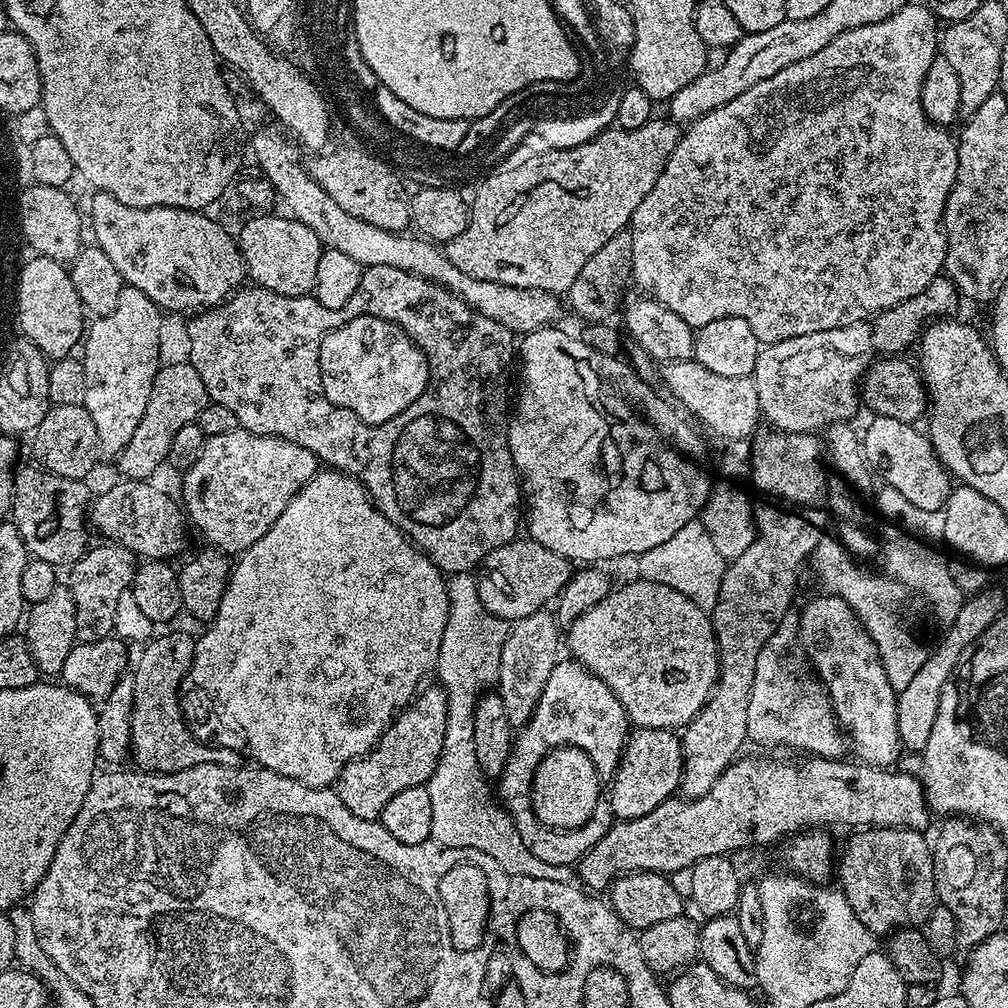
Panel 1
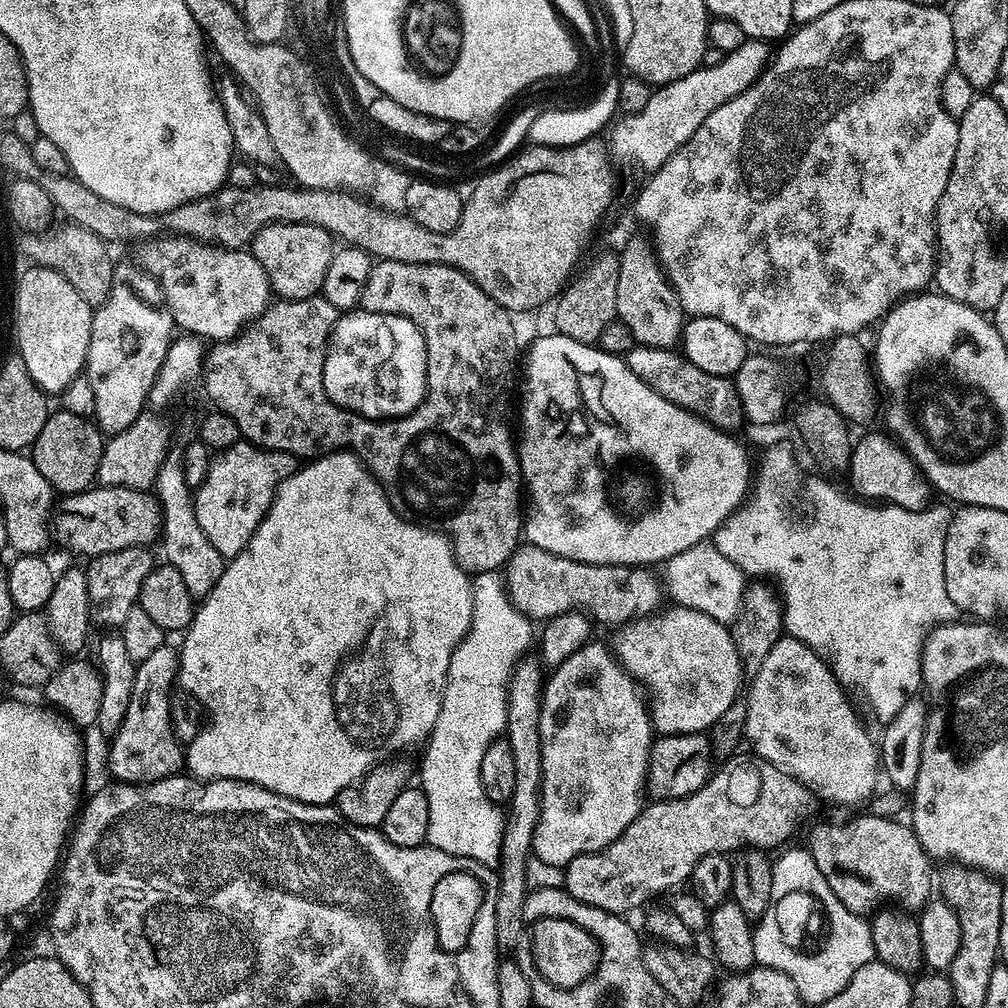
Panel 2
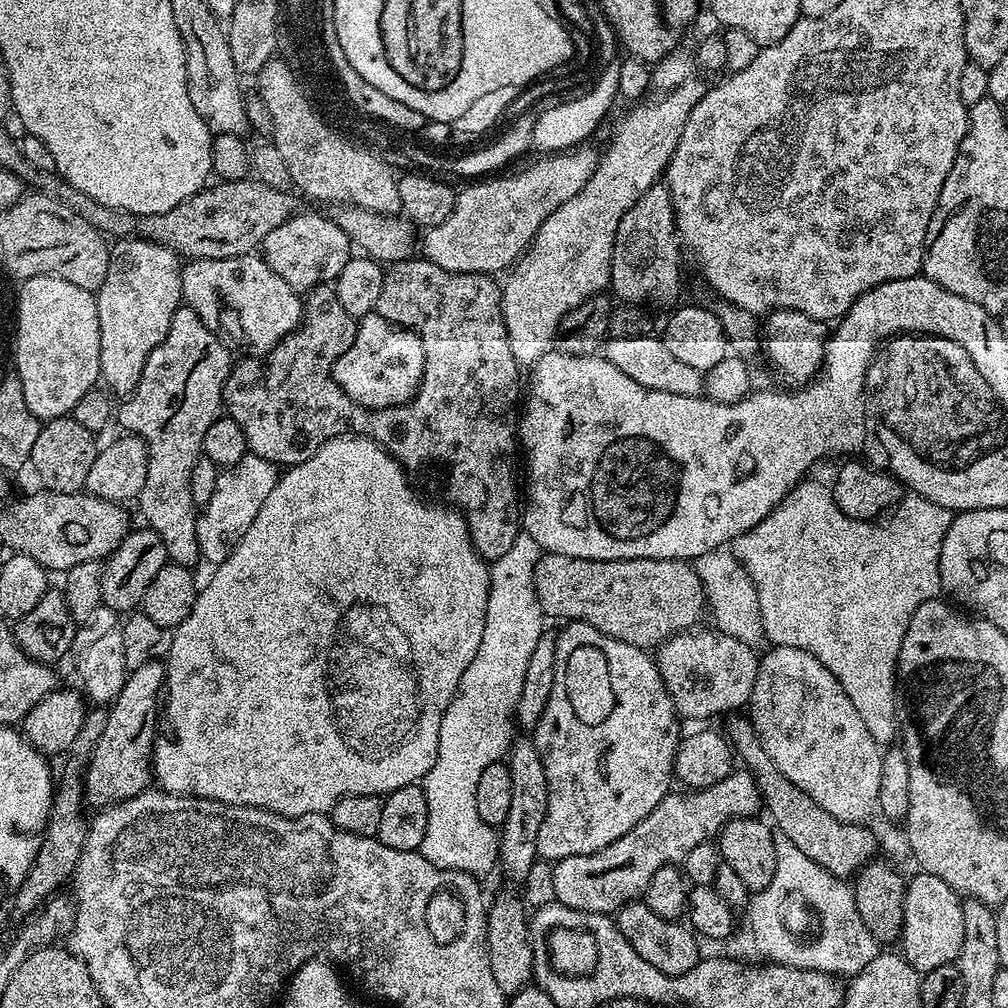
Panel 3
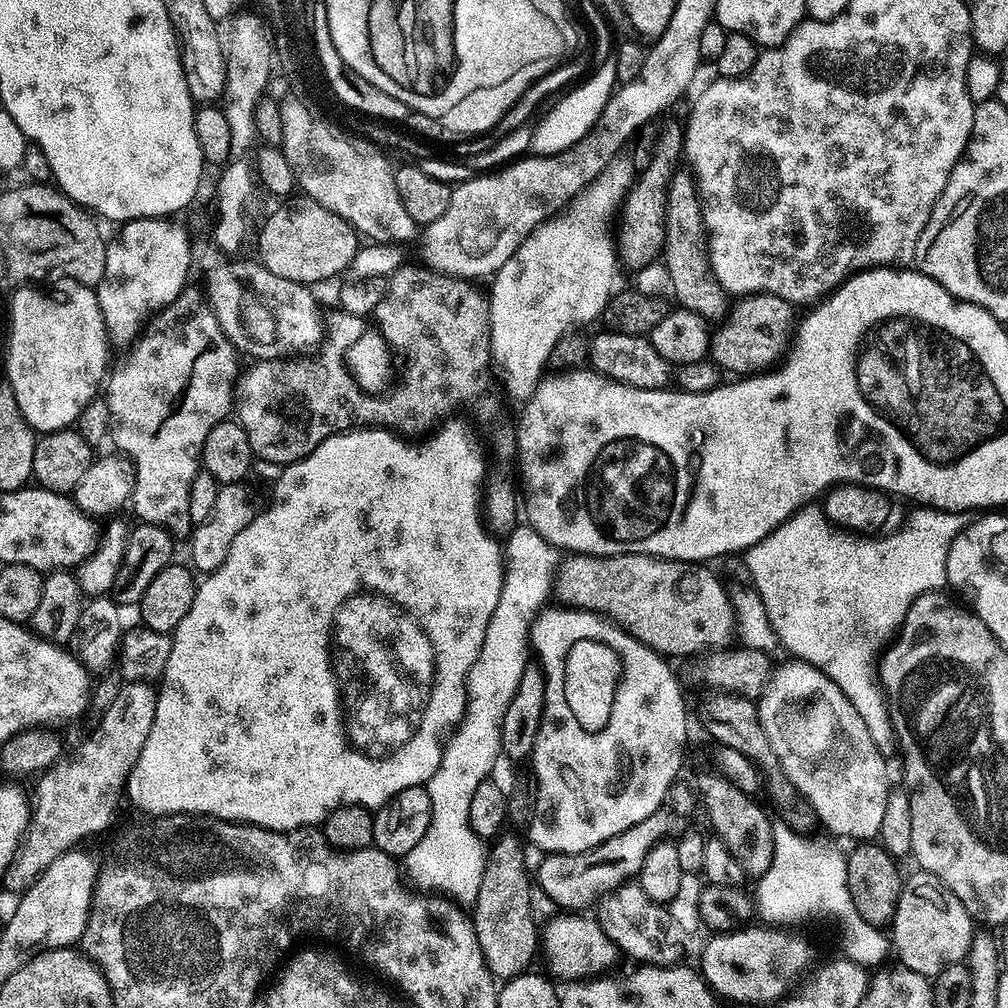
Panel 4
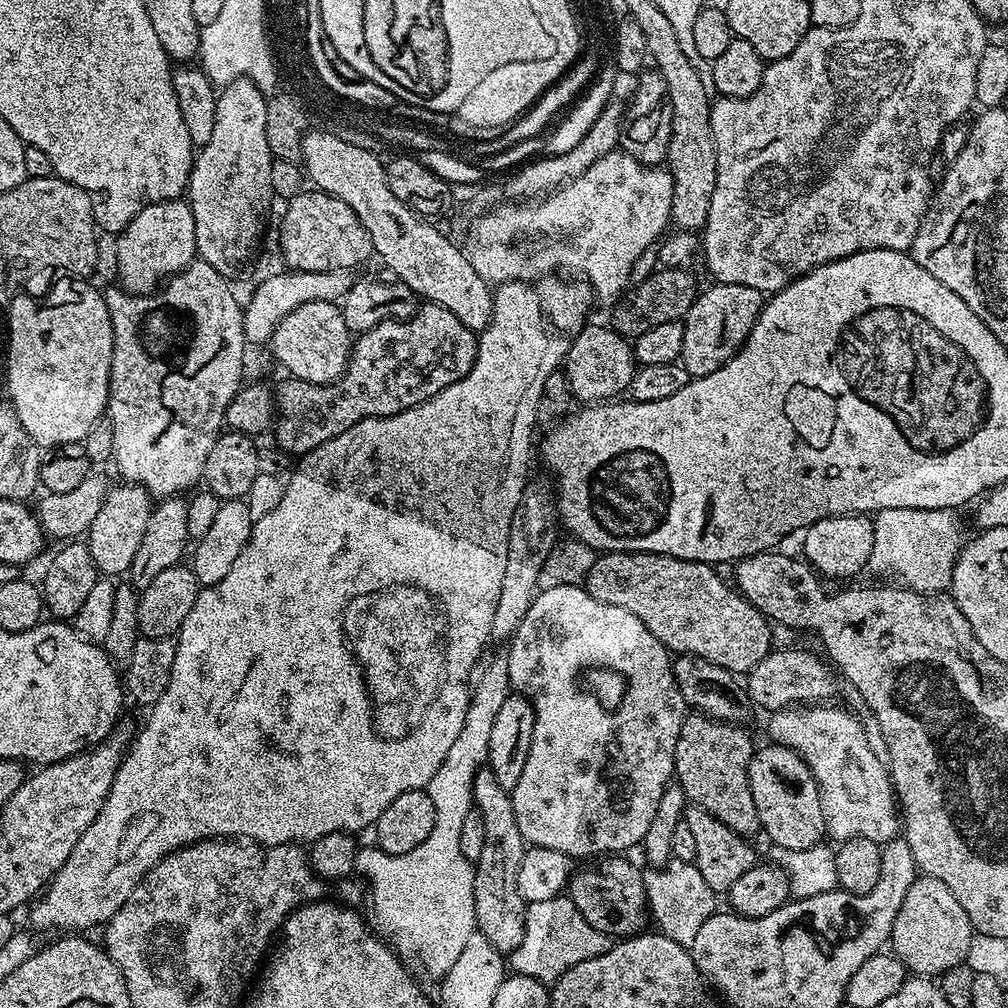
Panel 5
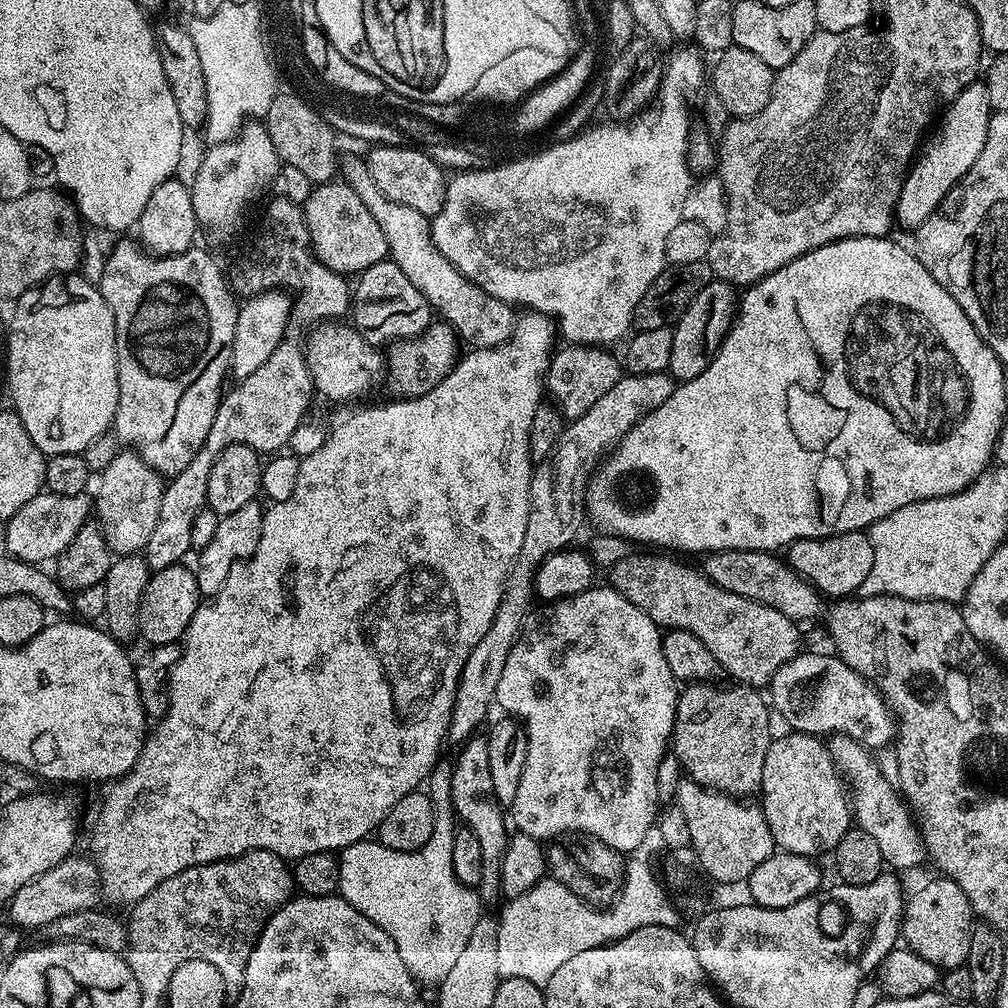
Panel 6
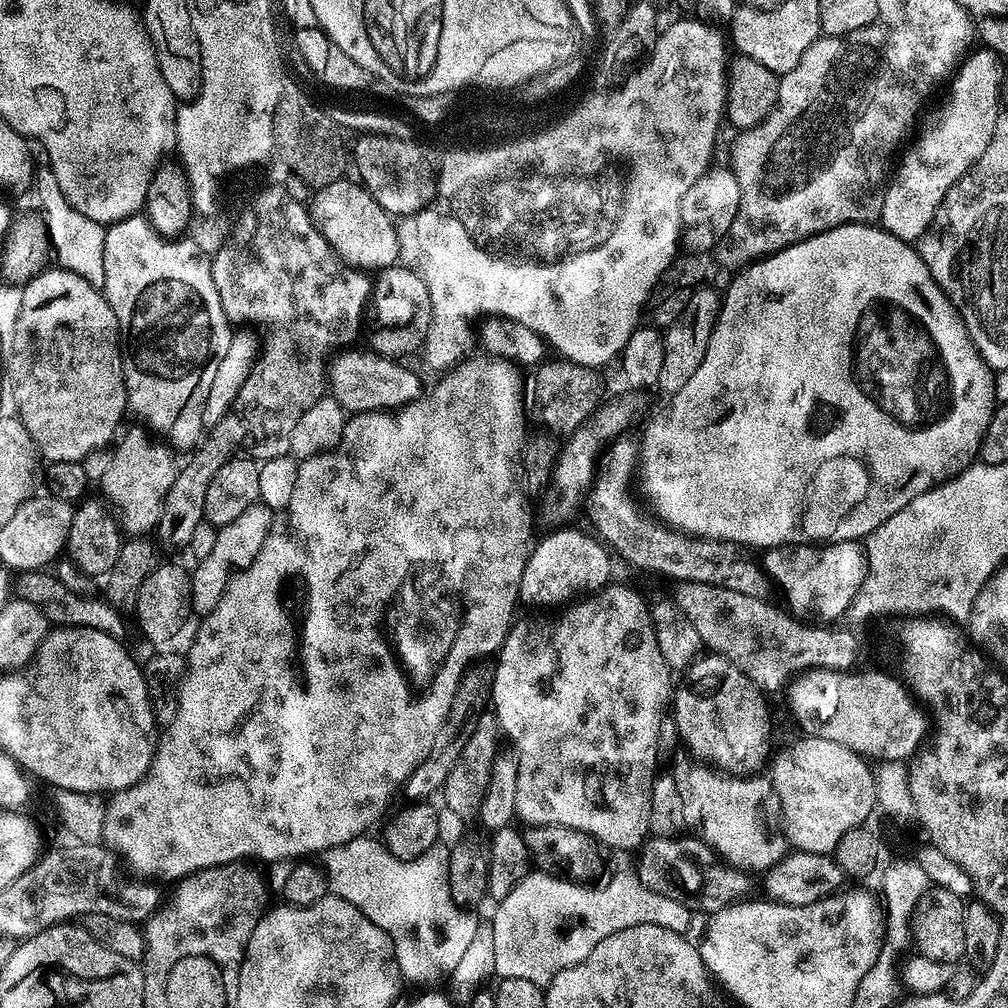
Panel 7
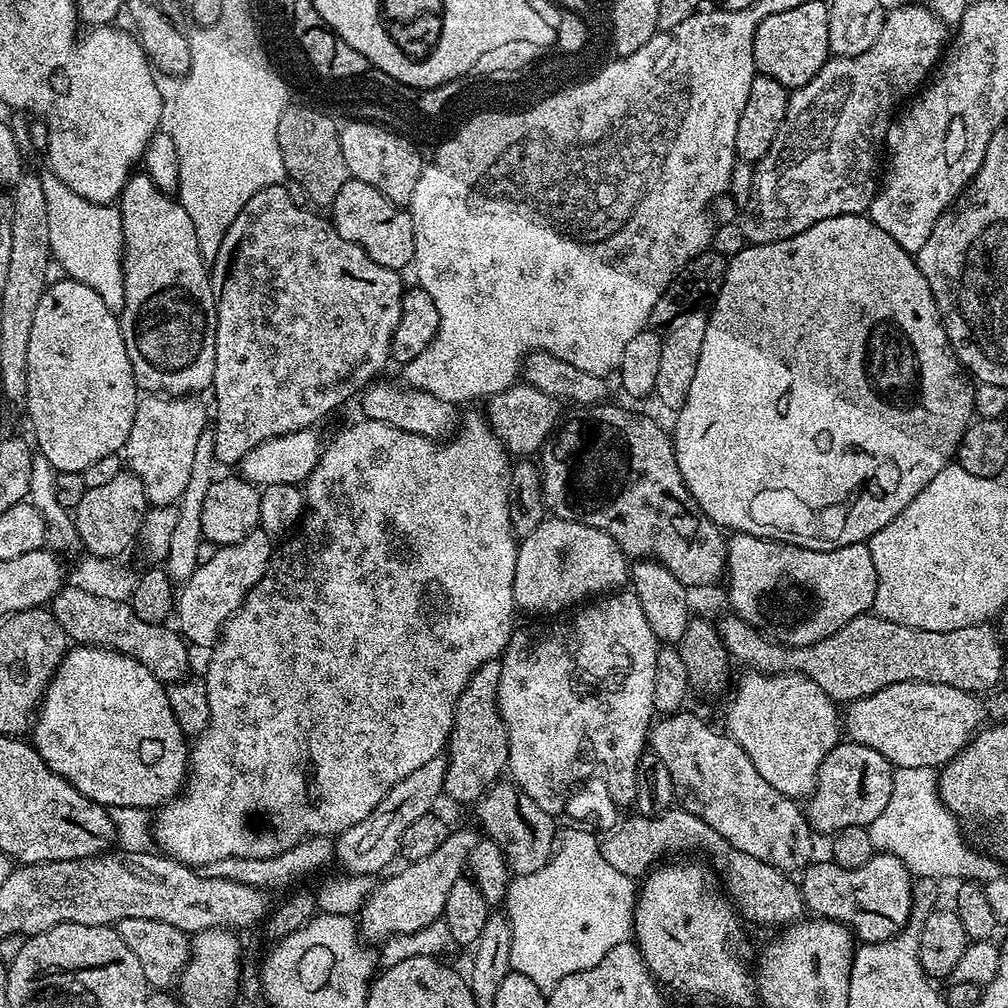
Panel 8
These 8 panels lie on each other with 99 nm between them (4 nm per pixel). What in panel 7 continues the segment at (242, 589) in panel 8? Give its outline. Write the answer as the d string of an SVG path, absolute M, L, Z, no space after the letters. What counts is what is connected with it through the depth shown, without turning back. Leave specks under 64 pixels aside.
M252 504L241 517L236 518L226 526L219 528L217 541L211 553L199 560L196 569L190 572L192 577L192 611L196 614L207 614L218 606L222 594L234 575L234 570L249 568L258 558L258 552L266 542L274 523L274 513L265 504Z

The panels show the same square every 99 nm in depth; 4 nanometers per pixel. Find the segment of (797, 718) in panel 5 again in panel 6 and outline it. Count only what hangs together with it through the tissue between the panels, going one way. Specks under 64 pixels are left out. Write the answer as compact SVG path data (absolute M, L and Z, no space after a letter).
M843 734L835 735L828 749L837 768L845 777L850 778L853 819L857 827L873 835L873 839L877 841L878 848L883 854L885 865L899 872L898 870L914 868L926 860L927 848L920 836L919 825L916 824L911 809L899 795L895 785L886 781L879 772L877 759L871 751Z

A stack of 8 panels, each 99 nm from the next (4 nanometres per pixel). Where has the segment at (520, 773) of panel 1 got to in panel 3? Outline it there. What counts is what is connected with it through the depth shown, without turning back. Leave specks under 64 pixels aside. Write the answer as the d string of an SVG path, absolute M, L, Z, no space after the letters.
M568 622L563 627L564 629L556 636L554 690L550 690L549 702L542 712L540 721L534 727L534 734L536 734L534 743L544 763L548 783L548 809L537 836L537 857L544 862L555 862L582 854L594 854L602 850L602 846L610 846L610 842L622 838L622 834L626 834L635 824L642 822L642 818L646 818L646 814L650 814L650 810L654 810L654 806L658 806L658 802L662 802L662 798L669 795L673 787L671 786L674 784L672 767L676 761L676 749L680 747L682 739L681 721L677 717L676 708L672 704L664 680L660 677L660 671L656 669L655 659L645 649L630 646L618 638L610 638L602 634L602 630L594 630L594 626L583 622Z

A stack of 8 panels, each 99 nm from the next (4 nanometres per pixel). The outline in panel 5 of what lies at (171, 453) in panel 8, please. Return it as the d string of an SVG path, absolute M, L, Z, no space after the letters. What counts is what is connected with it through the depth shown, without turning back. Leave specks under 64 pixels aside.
M120 482L117 488L116 485L109 487L106 502L102 502L102 510L98 510L86 533L90 558L94 558L97 573L117 578L131 569L134 554L138 554L138 546L142 546L142 537L146 535L146 522L150 522L153 507L153 497L138 484Z

